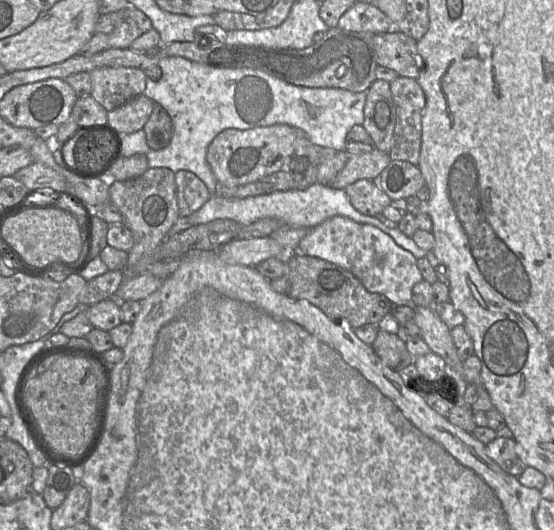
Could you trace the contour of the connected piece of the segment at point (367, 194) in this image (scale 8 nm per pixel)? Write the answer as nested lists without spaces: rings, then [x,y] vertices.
[[[359,179],[345,188],[351,204],[362,214],[380,216],[392,199],[372,179]]]

